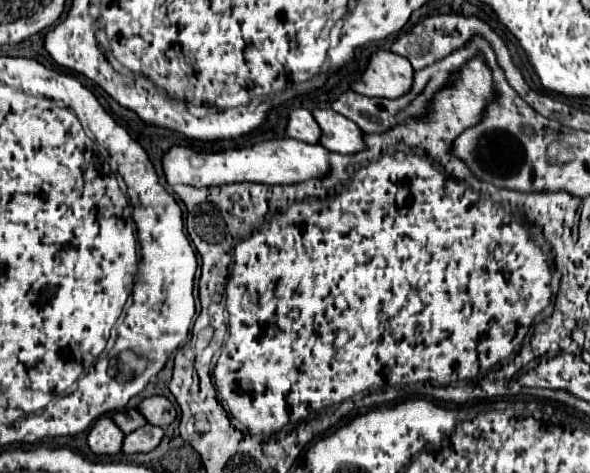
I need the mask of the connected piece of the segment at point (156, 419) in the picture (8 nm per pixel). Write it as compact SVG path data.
M160 395L148 397L138 405L138 411L146 417L146 421L150 425L158 425L162 429L166 429L174 419L176 419L176 409L174 405Z

